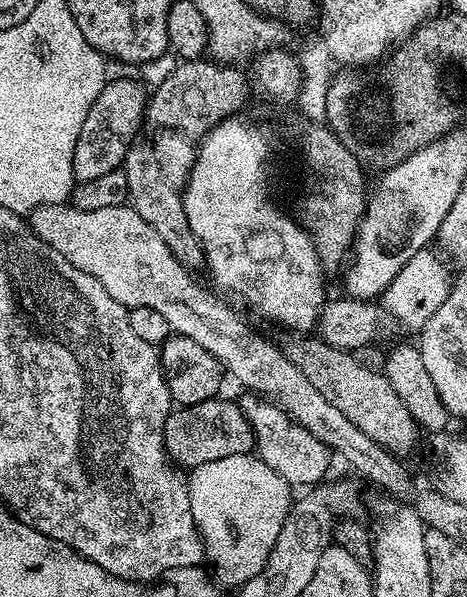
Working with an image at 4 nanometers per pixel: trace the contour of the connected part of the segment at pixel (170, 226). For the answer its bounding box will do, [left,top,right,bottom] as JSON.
[123,144,206,271]

